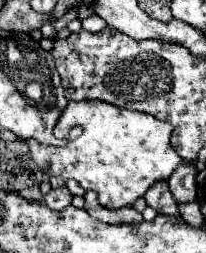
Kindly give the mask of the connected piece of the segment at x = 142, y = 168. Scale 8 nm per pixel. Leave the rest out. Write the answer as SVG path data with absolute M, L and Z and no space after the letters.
M86 100L86 102L68 102L66 110L62 110L62 118L58 118L58 126L54 126L54 134L58 138L68 138L66 146L42 146L34 140L26 140L26 144L30 148L32 160L38 164L38 168L44 174L60 176L64 180L74 178L84 190L94 190L102 206L120 208L126 204L134 204L134 200L144 196L146 190L156 180L170 178L170 174L184 162L170 146L170 132L172 132L172 126L168 122L156 120L150 114L120 110L118 106L108 102Z

